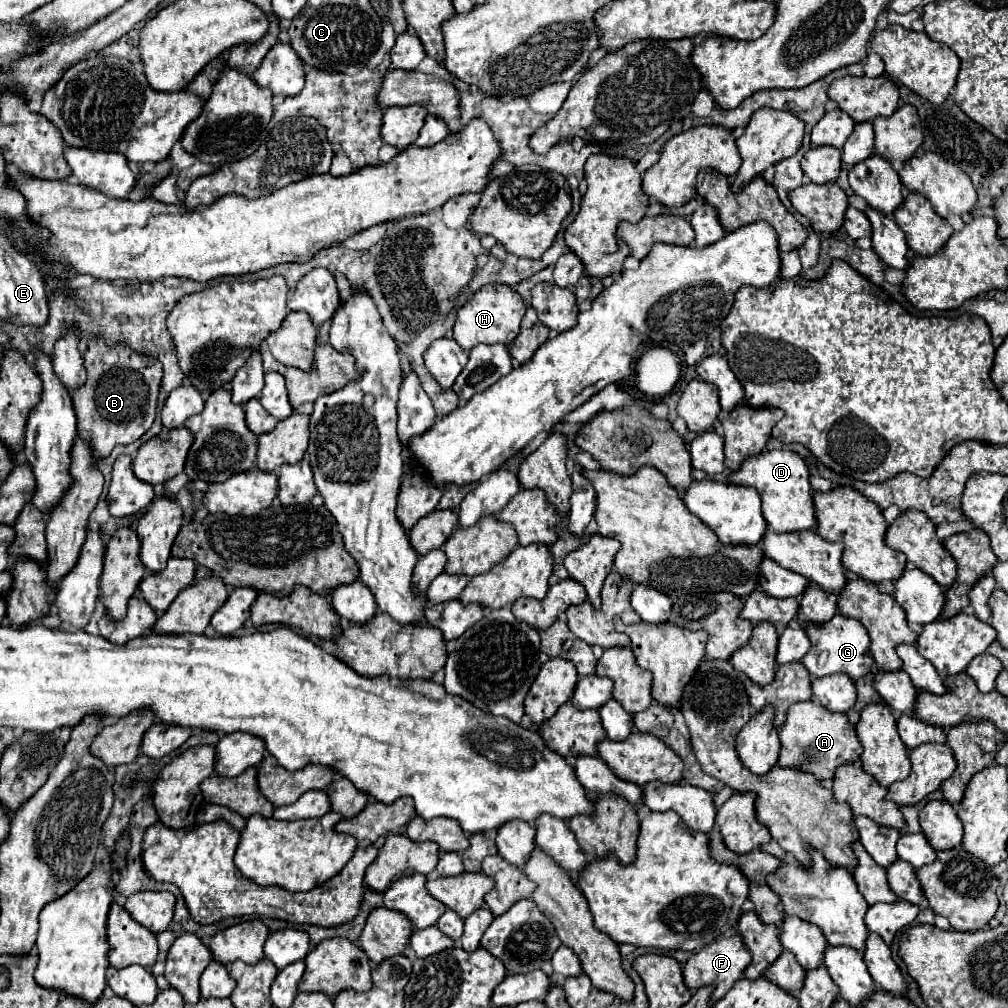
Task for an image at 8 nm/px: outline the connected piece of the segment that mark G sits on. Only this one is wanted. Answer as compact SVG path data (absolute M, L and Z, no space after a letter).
M836 613L830 621L822 623L822 625L802 625L802 629L806 631L812 647L810 651L804 655L802 663L808 669L808 673L812 677L824 677L824 675L832 675L832 673L848 673L854 681L858 681L860 677L864 677L870 667L872 667L872 655L870 655L870 637L864 629L864 625L860 625L858 619L854 617L846 617Z

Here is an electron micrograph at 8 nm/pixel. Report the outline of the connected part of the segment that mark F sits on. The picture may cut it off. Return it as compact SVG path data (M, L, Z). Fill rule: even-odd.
M738 935L734 937L728 937L728 939L720 939L720 941L714 941L710 945L706 945L704 949L692 953L692 957L686 961L684 965L684 981L686 981L686 987L690 991L696 991L698 987L704 987L704 985L714 985L714 991L710 995L710 1005L714 1005L716 1001L720 1001L726 991L738 981L742 979L742 973L750 961L750 953L748 949L744 949L744 943L740 941Z

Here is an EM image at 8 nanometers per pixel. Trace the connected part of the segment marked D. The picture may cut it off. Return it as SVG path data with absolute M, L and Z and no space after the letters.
M762 451L754 457L748 457L738 471L732 471L726 477L732 485L754 487L762 497L762 515L768 523L768 529L774 533L814 529L814 503L812 487L808 483L808 467L804 459L794 451Z

